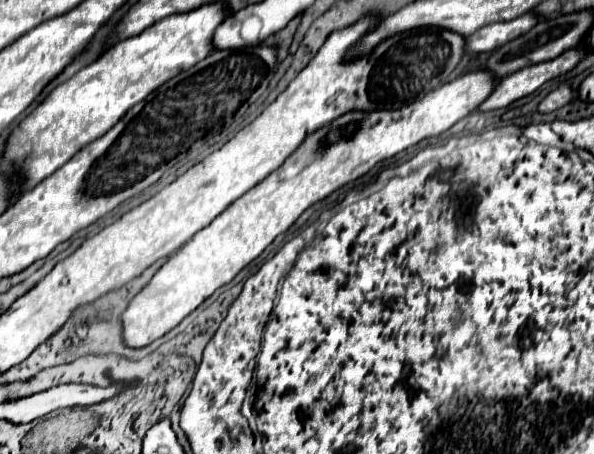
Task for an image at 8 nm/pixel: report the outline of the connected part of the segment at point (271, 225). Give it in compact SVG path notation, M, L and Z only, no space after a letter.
M476 70L442 84L422 100L398 110L354 110L308 134L280 168L232 202L212 224L196 232L192 240L170 256L152 280L130 300L128 308L120 314L124 346L142 348L168 334L220 286L232 282L234 276L258 258L278 234L286 232L306 208L324 200L334 190L342 188L342 184L364 176L376 162L386 160L428 136L442 134L458 120L472 114L484 98L488 98L492 84L496 84L492 74Z

